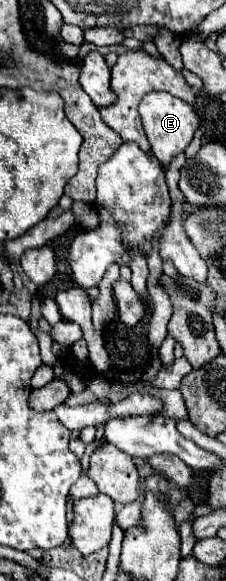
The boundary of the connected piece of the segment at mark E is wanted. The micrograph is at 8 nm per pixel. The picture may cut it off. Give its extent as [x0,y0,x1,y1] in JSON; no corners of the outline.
[139,93,199,165]

